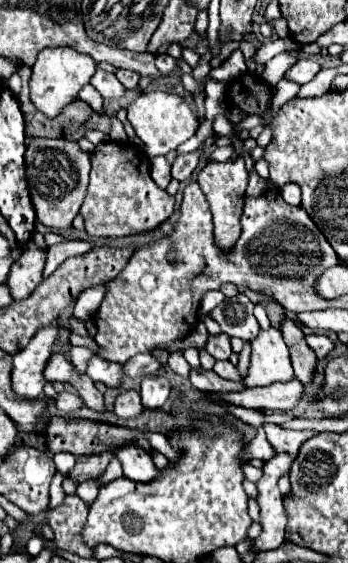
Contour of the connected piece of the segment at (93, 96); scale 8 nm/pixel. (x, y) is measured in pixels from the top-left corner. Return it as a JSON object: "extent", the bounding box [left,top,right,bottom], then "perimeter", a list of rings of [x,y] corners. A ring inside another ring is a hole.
{"extent":[79,83,103,113],"perimeter":[[[87,83],[87,85],[81,89],[79,99],[87,101],[87,103],[97,111],[97,113],[103,113],[103,97],[95,91],[95,87],[93,87],[91,83]]]}

